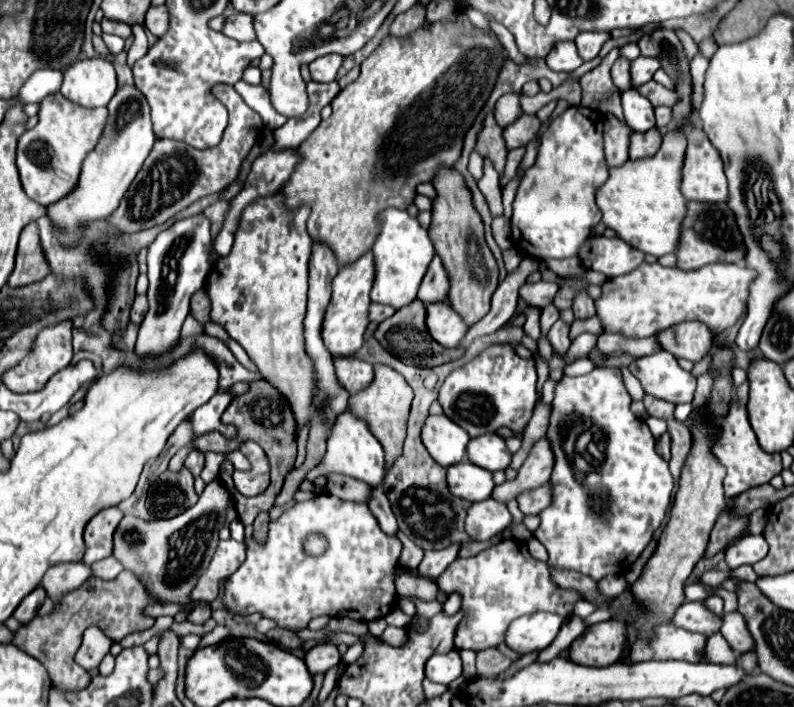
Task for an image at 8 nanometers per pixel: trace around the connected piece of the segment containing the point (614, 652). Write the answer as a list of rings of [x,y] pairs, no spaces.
[[[608,619],[590,625],[570,645],[570,659],[580,665],[606,667],[618,663],[628,647],[626,623],[622,619]]]

